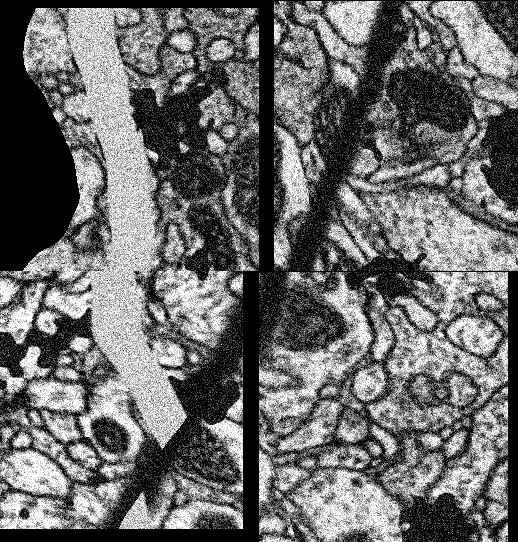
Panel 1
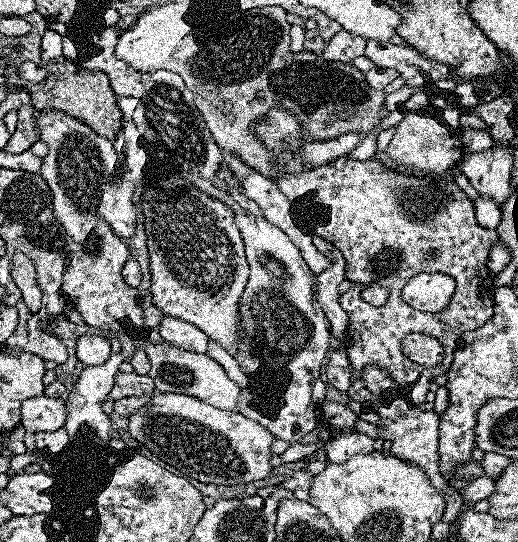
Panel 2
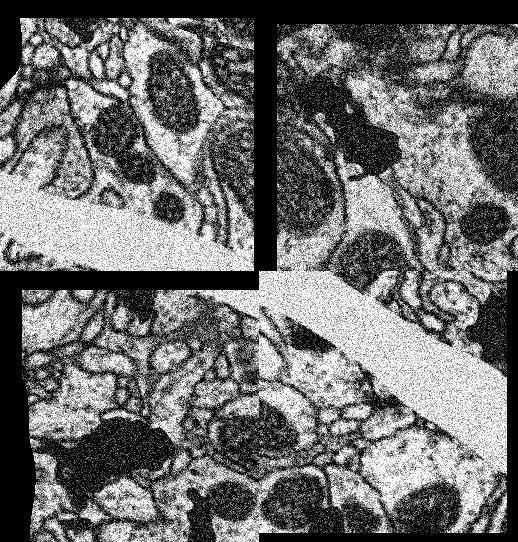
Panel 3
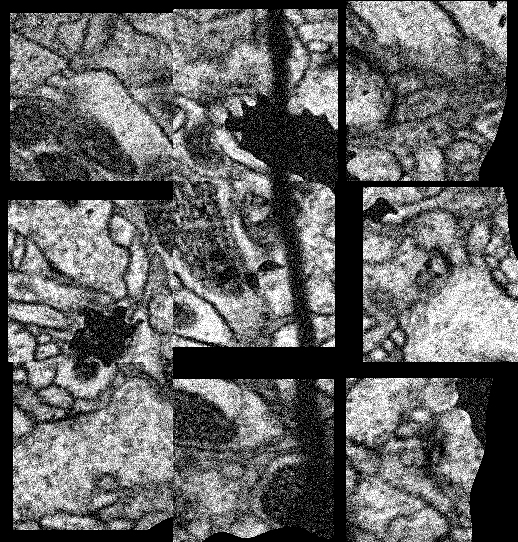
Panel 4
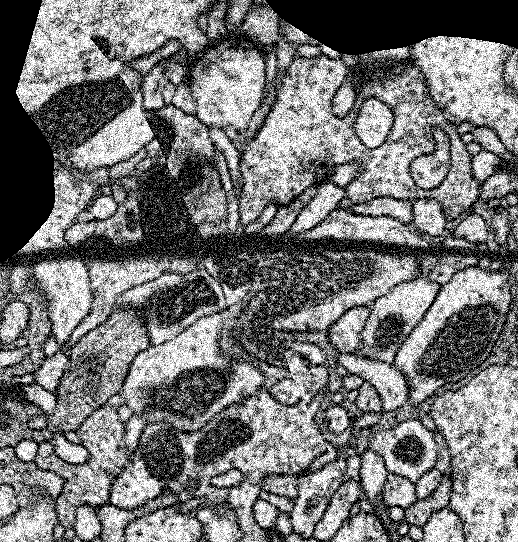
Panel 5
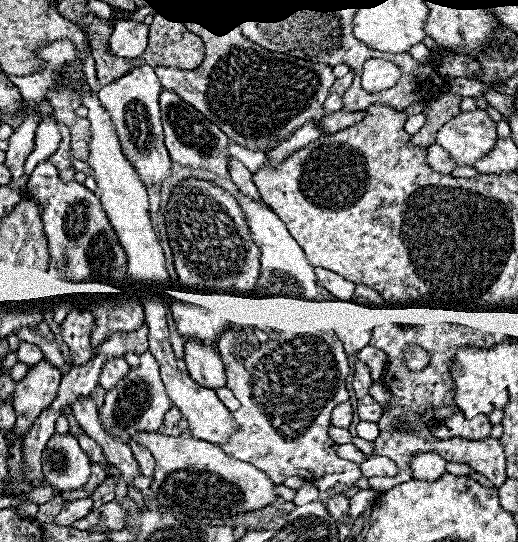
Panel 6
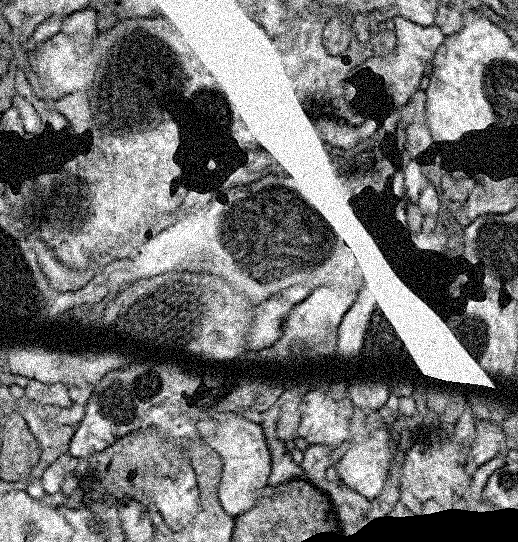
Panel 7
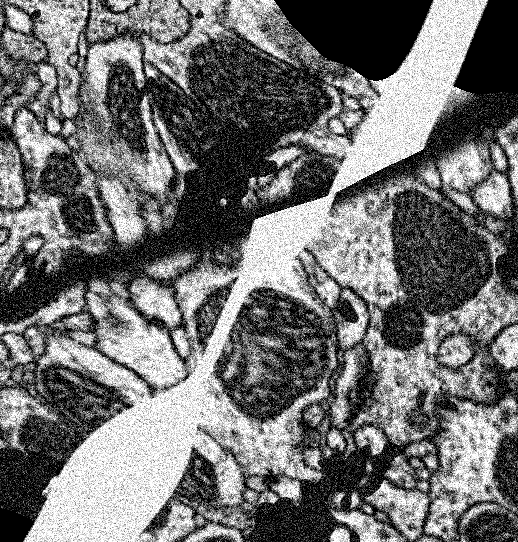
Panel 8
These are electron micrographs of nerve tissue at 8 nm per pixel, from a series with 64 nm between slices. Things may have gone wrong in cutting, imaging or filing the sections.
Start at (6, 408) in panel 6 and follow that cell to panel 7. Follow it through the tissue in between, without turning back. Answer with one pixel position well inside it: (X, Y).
(316, 459)

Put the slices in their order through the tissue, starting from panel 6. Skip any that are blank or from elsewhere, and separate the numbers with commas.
6, 8, 7, 3, 2, 1, 5, 4

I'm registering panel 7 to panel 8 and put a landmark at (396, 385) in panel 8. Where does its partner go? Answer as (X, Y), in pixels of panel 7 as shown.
(308, 67)

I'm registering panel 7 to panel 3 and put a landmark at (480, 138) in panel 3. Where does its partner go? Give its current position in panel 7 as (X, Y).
(127, 115)

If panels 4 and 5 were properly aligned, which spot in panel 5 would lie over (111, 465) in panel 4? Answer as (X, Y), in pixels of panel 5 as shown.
(511, 449)

